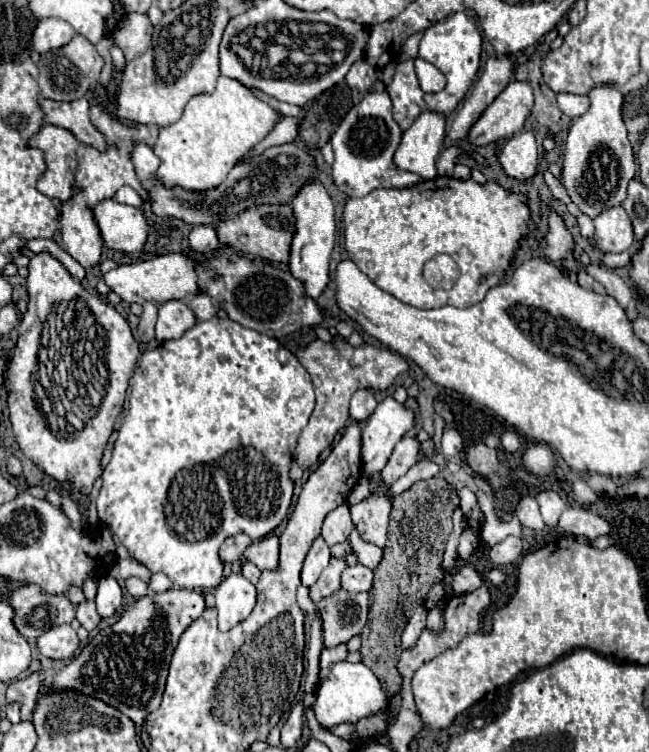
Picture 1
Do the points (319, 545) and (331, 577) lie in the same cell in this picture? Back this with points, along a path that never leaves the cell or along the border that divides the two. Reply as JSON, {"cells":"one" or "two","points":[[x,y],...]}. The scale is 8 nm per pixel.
{"cells":"two","points":[[309,588],[311,588],[319,580],[321,573],[327,568],[330,558],[332,557]]}

